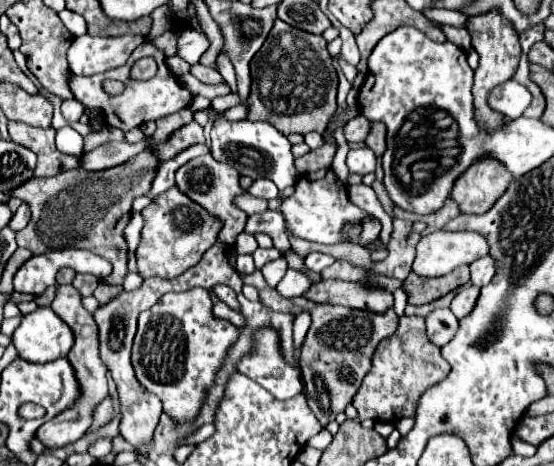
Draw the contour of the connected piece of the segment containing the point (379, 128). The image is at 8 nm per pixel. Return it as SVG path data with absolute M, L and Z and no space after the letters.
M372 123L372 131L366 137L366 147L370 147L376 157L382 157L386 149L386 127L382 123Z

